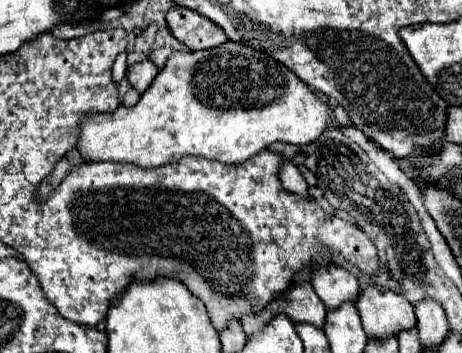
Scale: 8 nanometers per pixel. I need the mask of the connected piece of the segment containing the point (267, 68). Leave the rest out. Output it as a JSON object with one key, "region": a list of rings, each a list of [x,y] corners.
{"region":[[[227,41],[215,49],[171,53],[165,67],[157,73],[137,105],[121,105],[113,113],[83,119],[77,149],[83,161],[123,161],[139,167],[159,167],[185,155],[203,155],[223,163],[239,163],[275,141],[291,145],[313,143],[327,131],[329,115],[331,107],[283,63],[249,45]]]}

